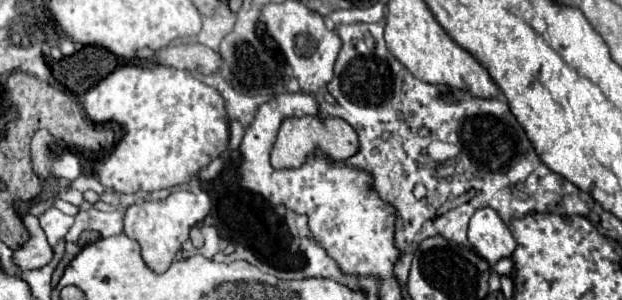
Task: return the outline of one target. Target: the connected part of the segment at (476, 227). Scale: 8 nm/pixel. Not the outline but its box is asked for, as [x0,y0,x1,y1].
[469,208,517,266]

